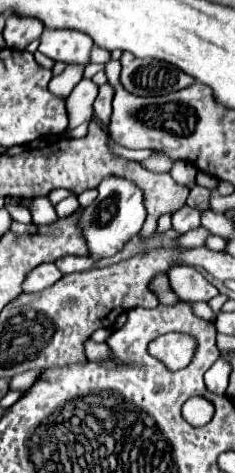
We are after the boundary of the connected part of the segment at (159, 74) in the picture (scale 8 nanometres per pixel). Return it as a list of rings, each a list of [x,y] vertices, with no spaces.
[[[129,53],[121,57],[121,75],[119,83],[133,95],[139,97],[157,97],[167,95],[179,89],[189,87],[195,79],[185,75],[181,69],[161,63],[157,59],[137,59]]]

